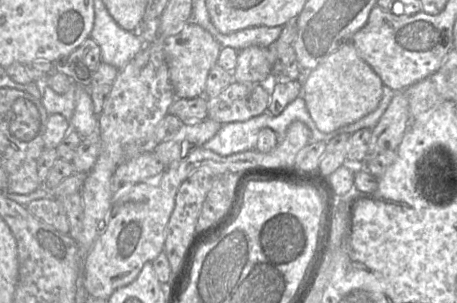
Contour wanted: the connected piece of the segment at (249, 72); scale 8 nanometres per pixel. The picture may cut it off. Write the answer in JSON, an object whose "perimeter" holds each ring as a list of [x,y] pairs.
{"perimeter":[[[250,46],[237,51],[237,64],[233,80],[242,84],[260,84],[271,74],[274,53],[270,49]]]}

